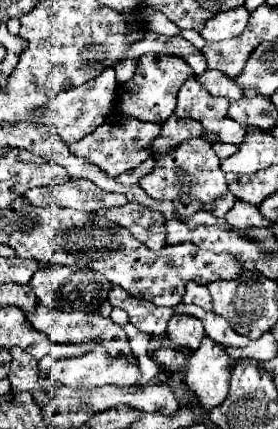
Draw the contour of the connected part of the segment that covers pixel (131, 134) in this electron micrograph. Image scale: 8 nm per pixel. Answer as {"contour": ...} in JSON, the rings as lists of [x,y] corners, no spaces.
{"contour":[[[114,117],[114,119],[108,119],[106,123],[102,123],[100,127],[96,127],[96,131],[92,131],[92,135],[86,135],[84,139],[70,143],[68,149],[74,155],[84,157],[86,161],[98,165],[108,175],[116,177],[132,167],[138,167],[144,159],[152,157],[152,143],[160,135],[160,129],[162,129],[162,123],[148,123],[148,121]]]}

